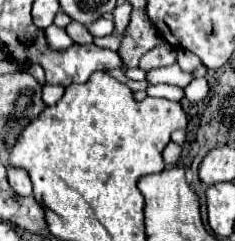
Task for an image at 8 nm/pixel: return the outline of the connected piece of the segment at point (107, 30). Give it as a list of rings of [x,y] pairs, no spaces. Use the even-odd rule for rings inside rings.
[[[99,18],[97,22],[93,22],[89,26],[89,32],[93,36],[109,36],[109,34],[113,34],[113,30],[115,30],[115,26],[113,26],[111,18]]]

